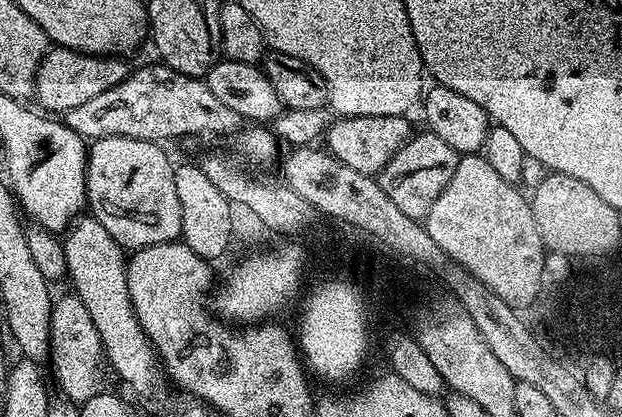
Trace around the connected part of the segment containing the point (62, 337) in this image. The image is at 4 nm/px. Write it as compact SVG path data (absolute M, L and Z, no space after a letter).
M68 294L61 299L59 297L52 303L51 309L51 355L49 357L49 364L52 364L57 382L62 390L62 395L70 395L71 388L79 388L80 401L93 398L101 391L101 384L99 384L99 360L101 364L101 357L104 355L103 343L97 334L97 326L93 326L93 318L89 318L89 310L85 310L85 306L79 300L79 297L74 294Z

